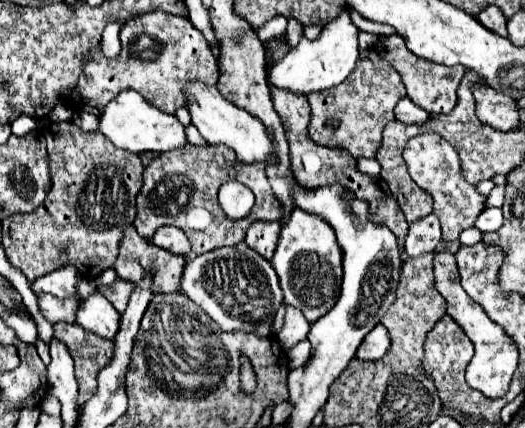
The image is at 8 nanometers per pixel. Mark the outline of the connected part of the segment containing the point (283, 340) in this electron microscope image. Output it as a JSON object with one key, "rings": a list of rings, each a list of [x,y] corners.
{"rings":[[[287,306],[285,324],[283,324],[283,330],[277,334],[277,342],[281,344],[281,348],[289,350],[291,346],[295,346],[297,342],[307,338],[309,328],[311,328],[311,324],[305,320],[301,310],[297,310],[293,306]]]}

